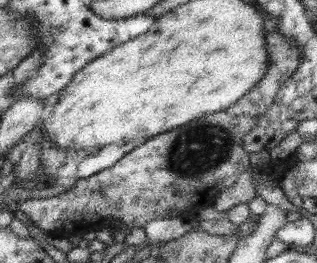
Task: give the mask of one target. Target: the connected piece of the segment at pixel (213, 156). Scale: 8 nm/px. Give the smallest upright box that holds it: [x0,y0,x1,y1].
[16,31,301,238]

